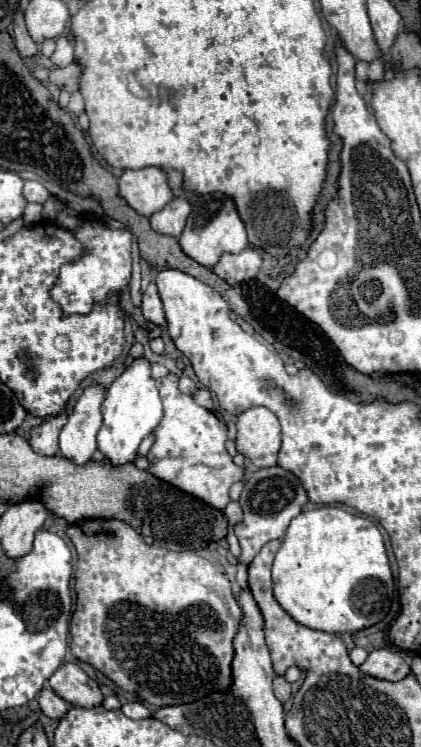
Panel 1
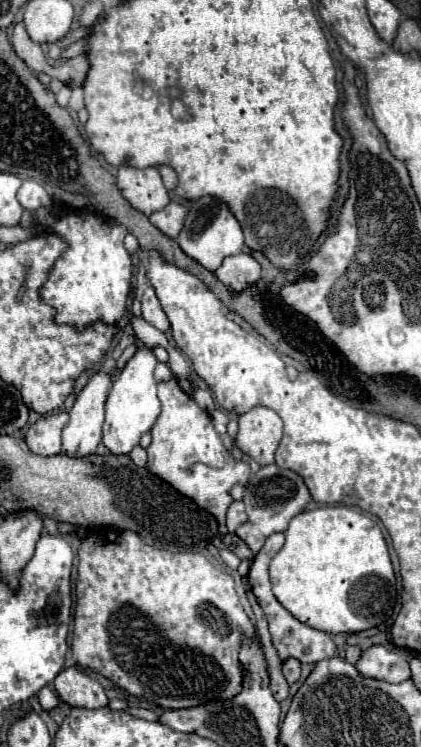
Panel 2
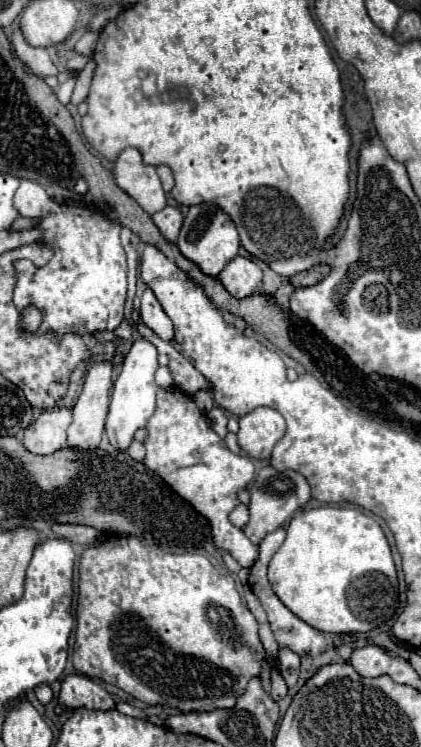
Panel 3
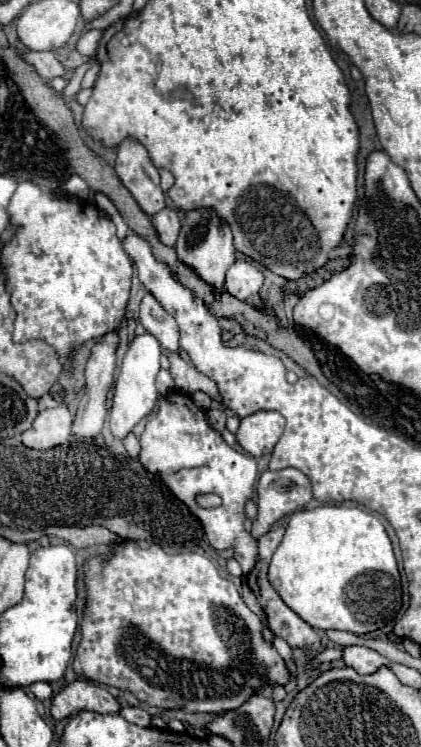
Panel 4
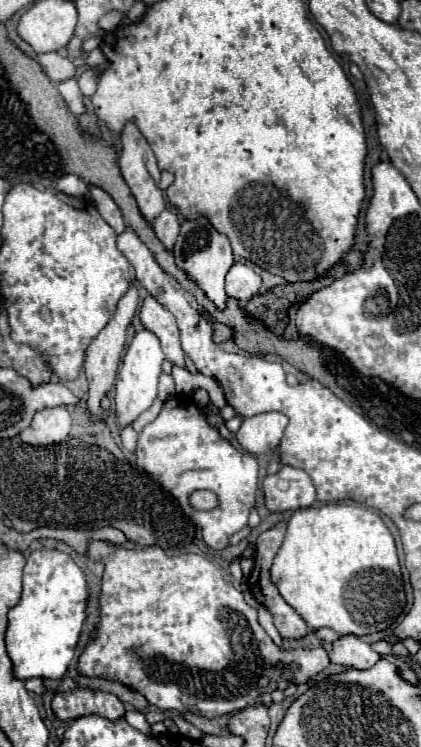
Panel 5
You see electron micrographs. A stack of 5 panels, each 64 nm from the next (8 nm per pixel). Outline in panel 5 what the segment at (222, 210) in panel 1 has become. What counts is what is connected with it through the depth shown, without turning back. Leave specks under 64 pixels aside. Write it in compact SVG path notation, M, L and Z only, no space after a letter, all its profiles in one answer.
M198 216L194 220L184 220L182 230L178 234L178 240L174 244L174 258L176 264L206 292L206 296L220 308L224 310L226 304L226 292L224 292L224 276L234 264L234 254L232 246L228 242L226 234L220 234L206 216Z

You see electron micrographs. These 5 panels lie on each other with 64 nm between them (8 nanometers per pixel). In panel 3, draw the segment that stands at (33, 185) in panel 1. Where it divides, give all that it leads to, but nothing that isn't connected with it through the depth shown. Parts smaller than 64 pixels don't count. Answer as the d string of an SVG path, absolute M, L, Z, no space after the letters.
M22 180L16 190L14 204L20 216L42 218L42 242L54 248L52 260L44 268L36 268L30 260L18 260L18 284L14 304L18 310L34 304L44 310L44 322L38 334L46 330L62 336L64 332L90 334L114 330L124 320L126 302L126 252L120 244L120 226L104 214L88 206L56 204L46 190L34 180Z

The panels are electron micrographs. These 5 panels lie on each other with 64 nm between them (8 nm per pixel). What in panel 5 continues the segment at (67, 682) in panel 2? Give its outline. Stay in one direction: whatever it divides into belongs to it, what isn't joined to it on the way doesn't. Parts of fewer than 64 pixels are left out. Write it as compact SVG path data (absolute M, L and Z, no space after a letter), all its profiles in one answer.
M74 688L60 692L52 700L54 716L60 720L76 720L84 714L98 714L108 720L118 720L124 716L124 704L110 692L92 688Z

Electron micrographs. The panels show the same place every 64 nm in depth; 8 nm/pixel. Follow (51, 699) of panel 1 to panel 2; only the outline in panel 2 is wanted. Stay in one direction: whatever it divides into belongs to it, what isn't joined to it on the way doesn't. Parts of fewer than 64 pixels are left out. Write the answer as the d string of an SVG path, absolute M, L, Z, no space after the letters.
M44 686L44 688L38 692L38 700L40 700L40 706L42 706L46 712L54 710L54 708L60 704L56 692L54 692L52 688L48 688L48 686Z

